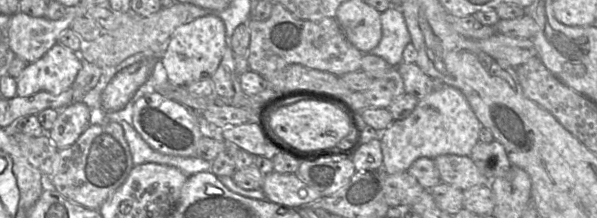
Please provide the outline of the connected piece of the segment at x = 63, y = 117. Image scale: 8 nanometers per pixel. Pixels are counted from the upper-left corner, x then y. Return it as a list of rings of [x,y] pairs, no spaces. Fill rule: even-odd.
[[[75,101],[59,110],[48,136],[56,148],[73,145],[90,125],[90,108],[83,101]]]

